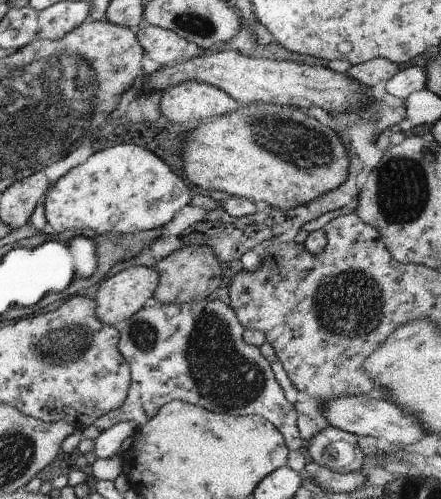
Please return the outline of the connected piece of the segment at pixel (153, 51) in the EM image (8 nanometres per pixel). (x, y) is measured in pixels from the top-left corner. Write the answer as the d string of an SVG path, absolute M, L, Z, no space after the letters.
M152 25L142 27L136 33L136 41L146 51L146 55L162 67L172 67L182 61L184 47L188 45L188 41L178 37L174 31Z

